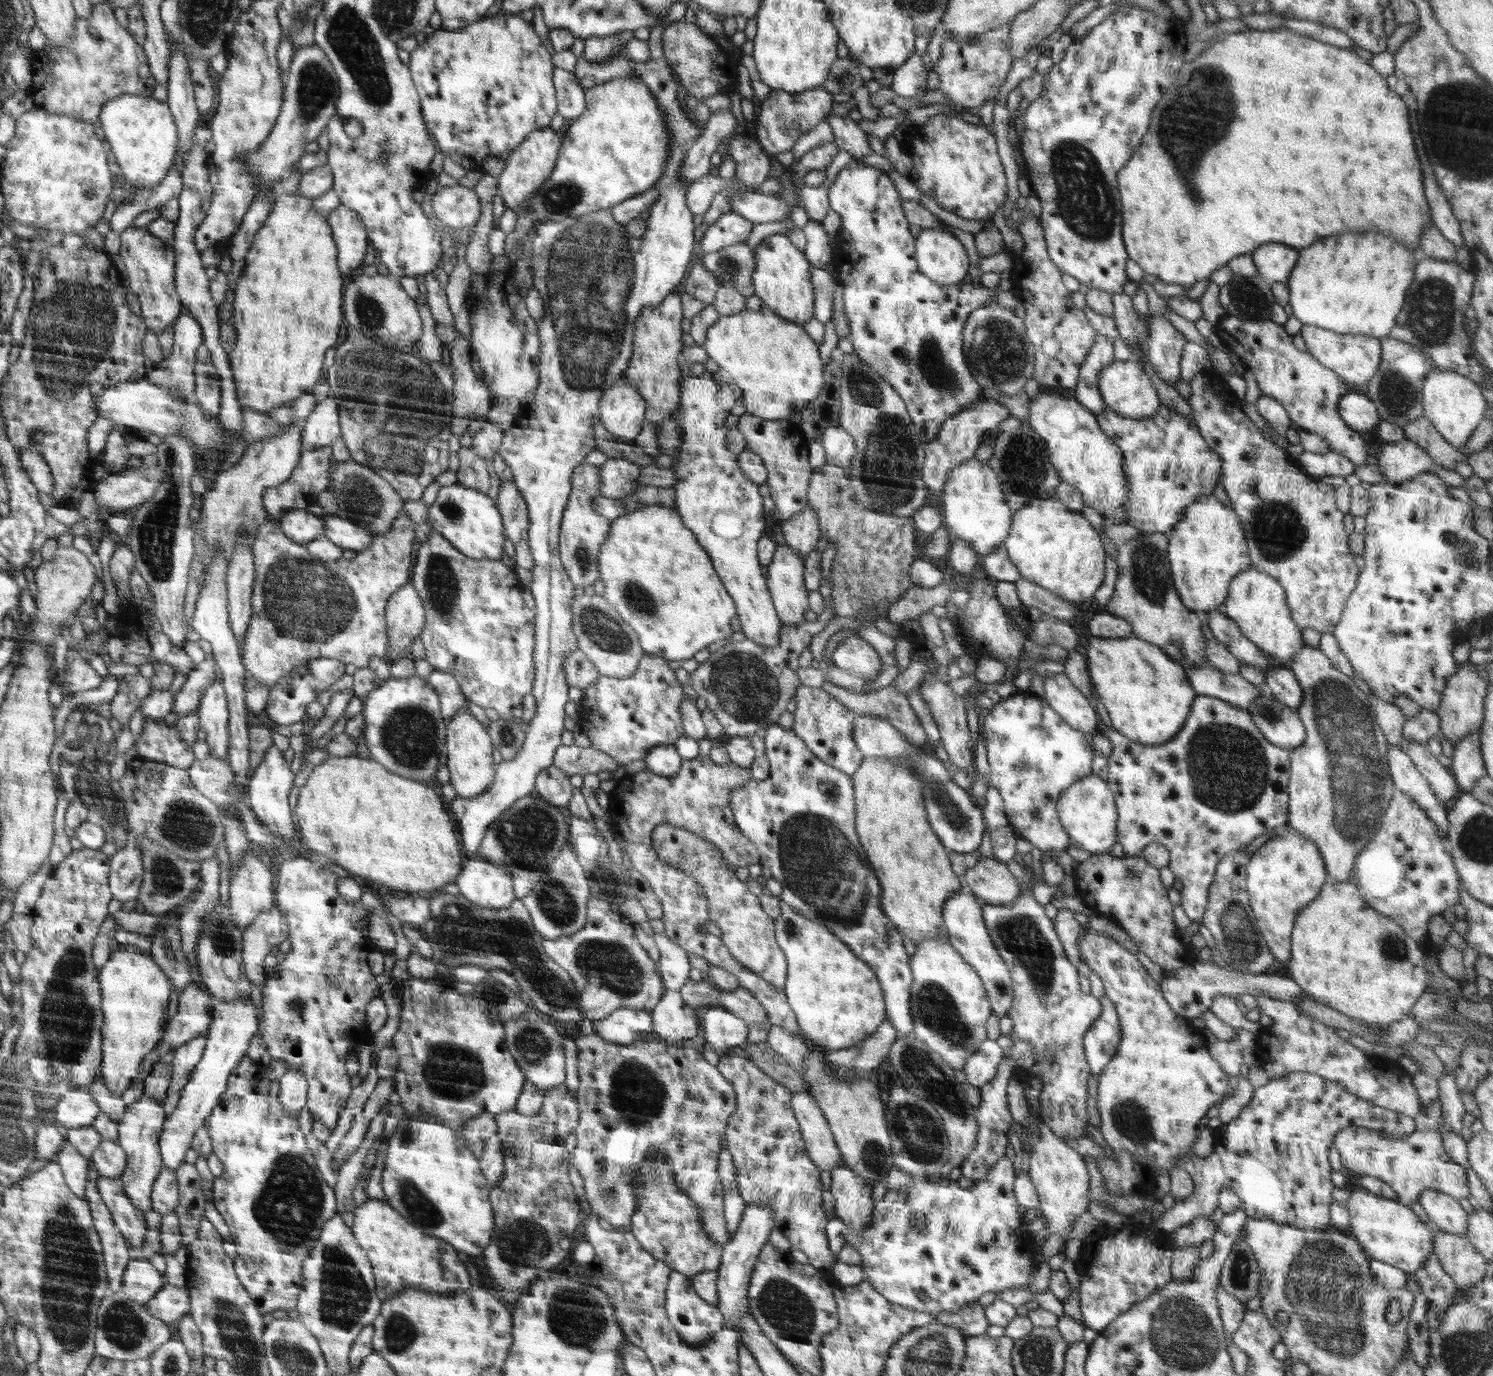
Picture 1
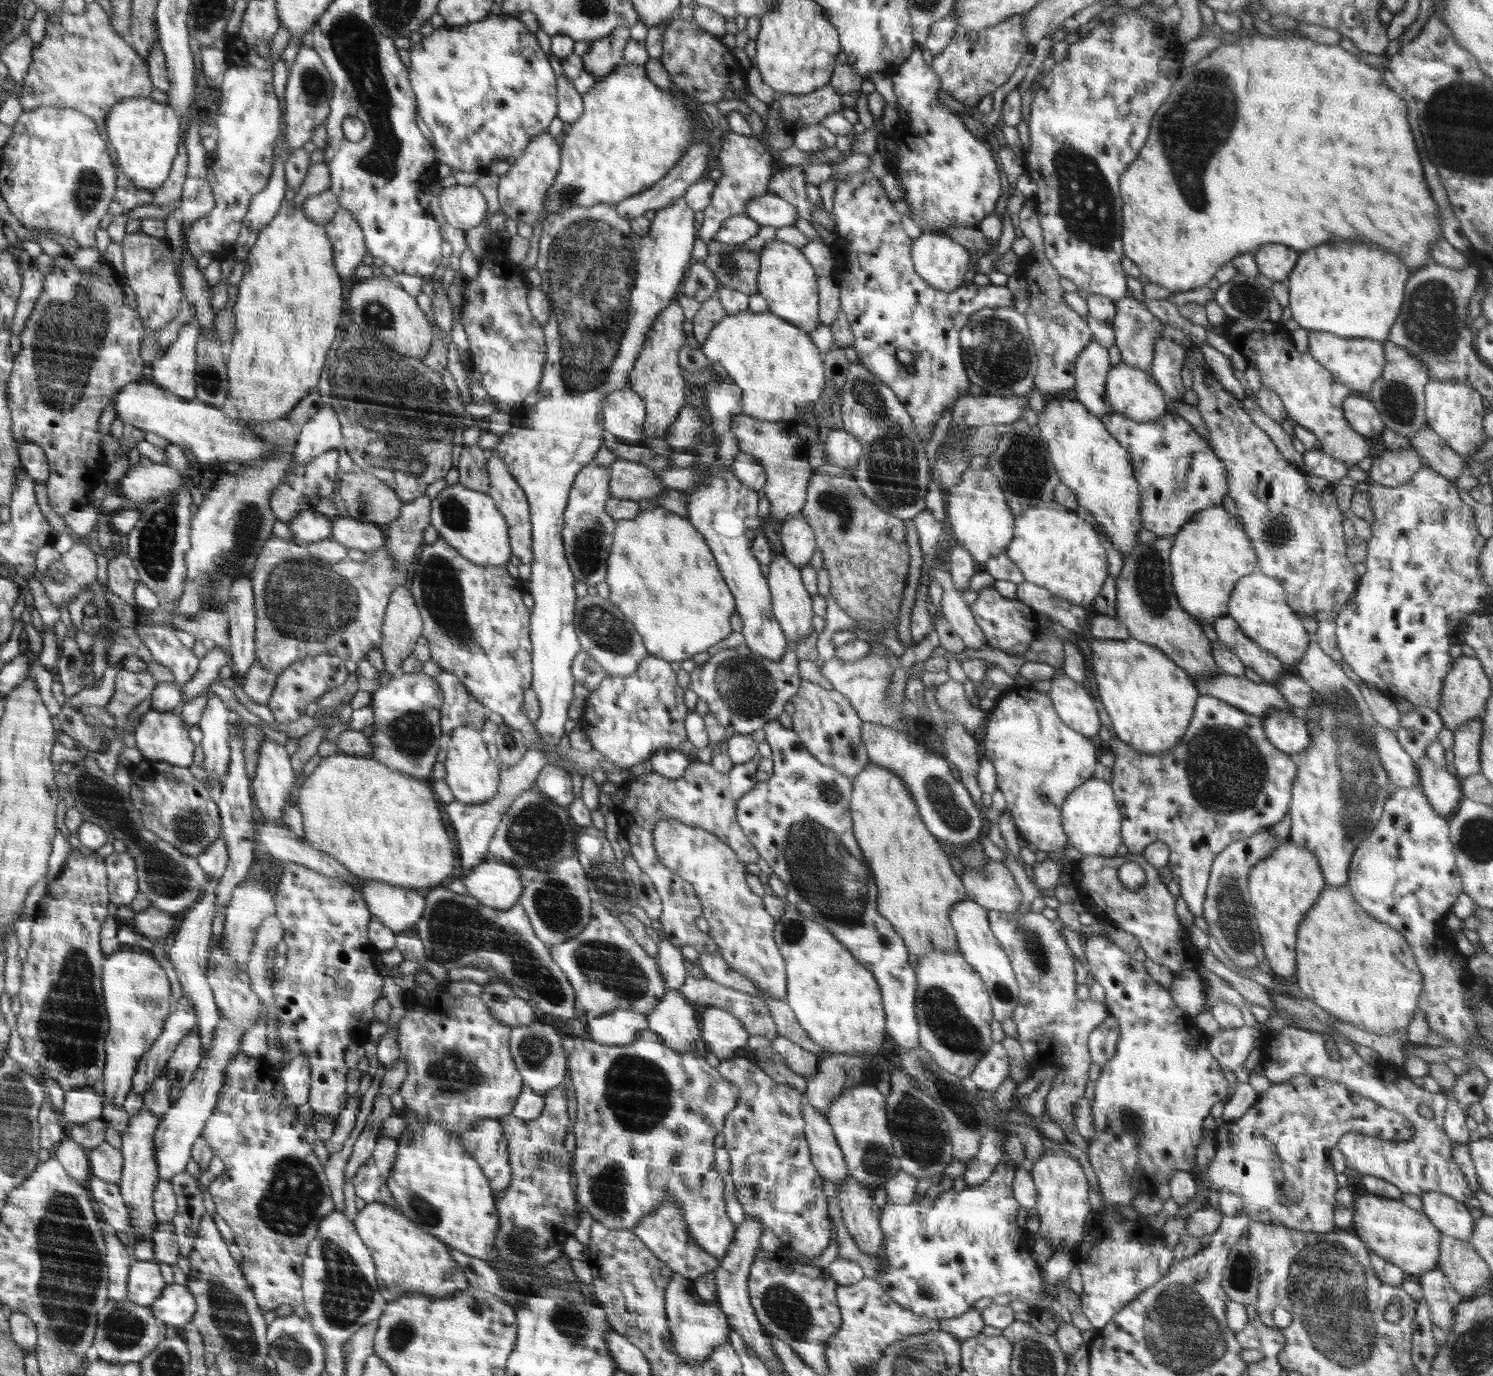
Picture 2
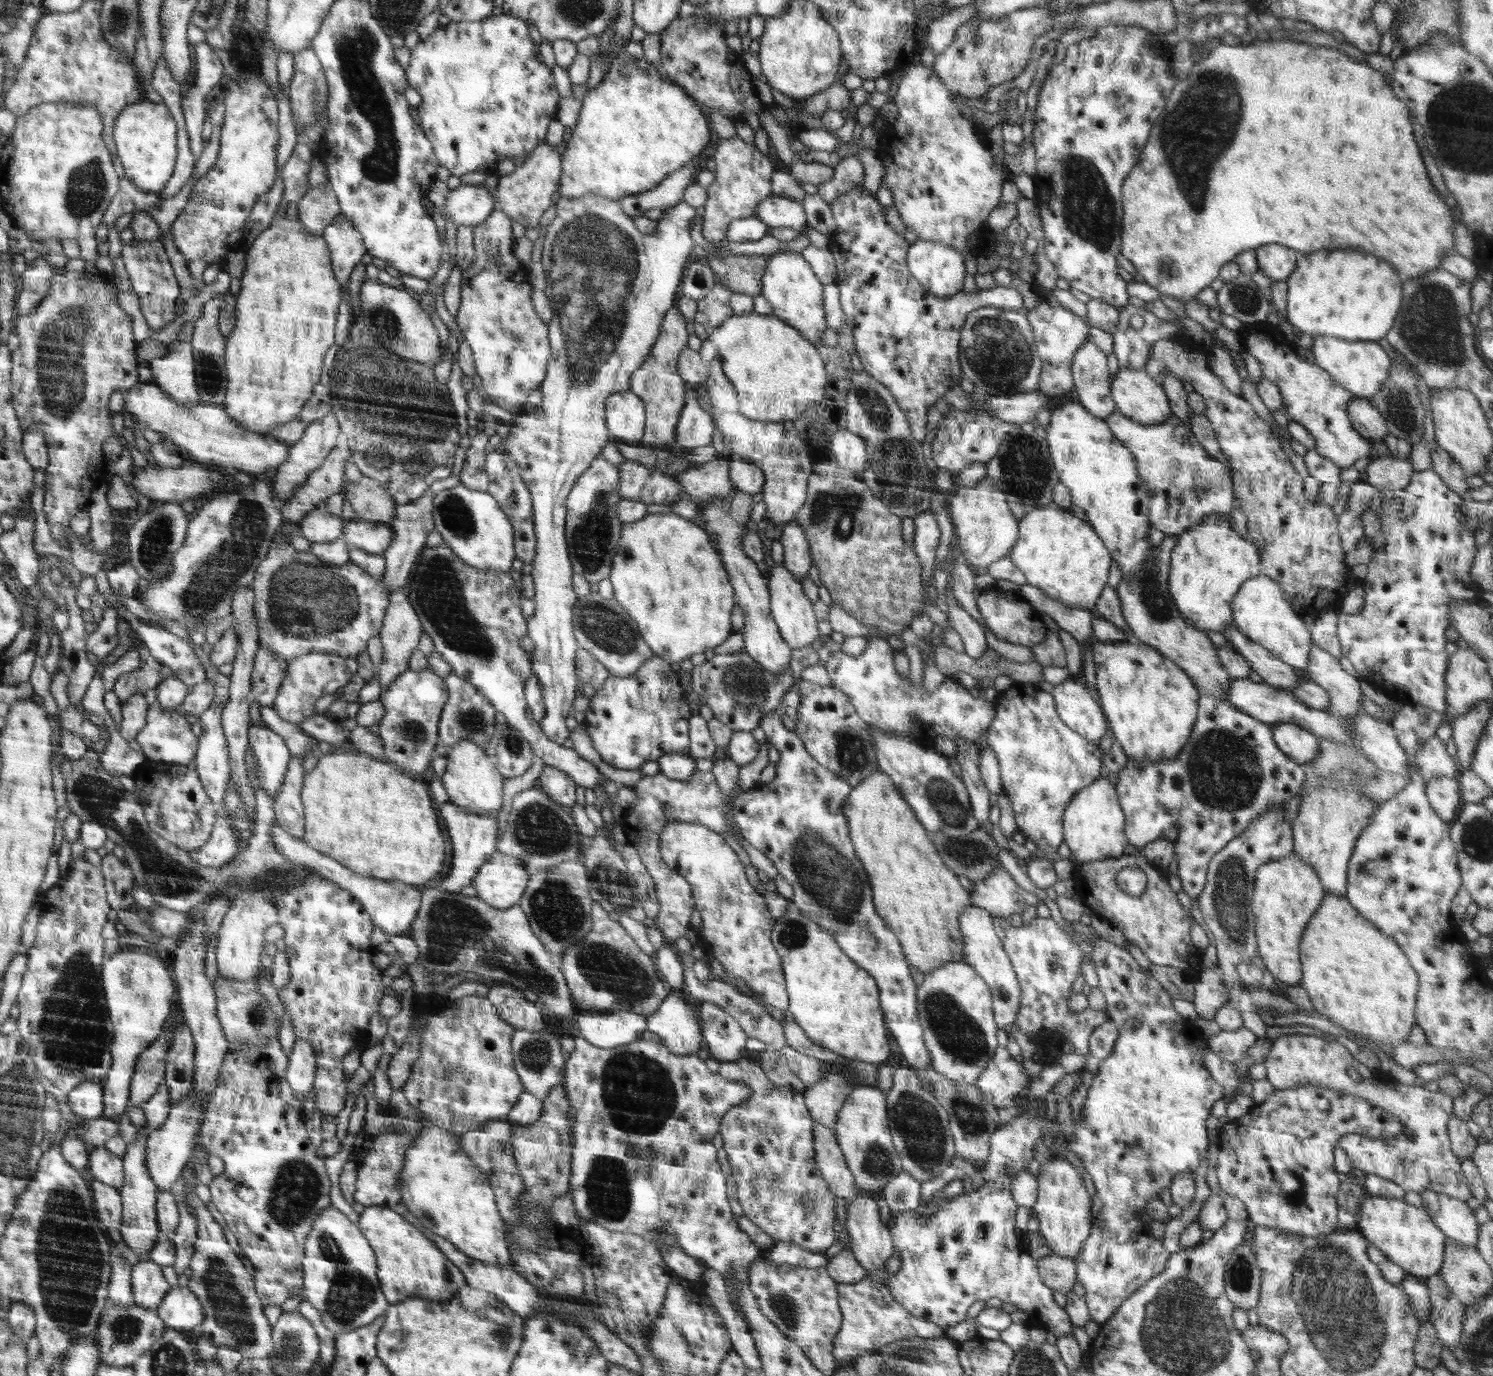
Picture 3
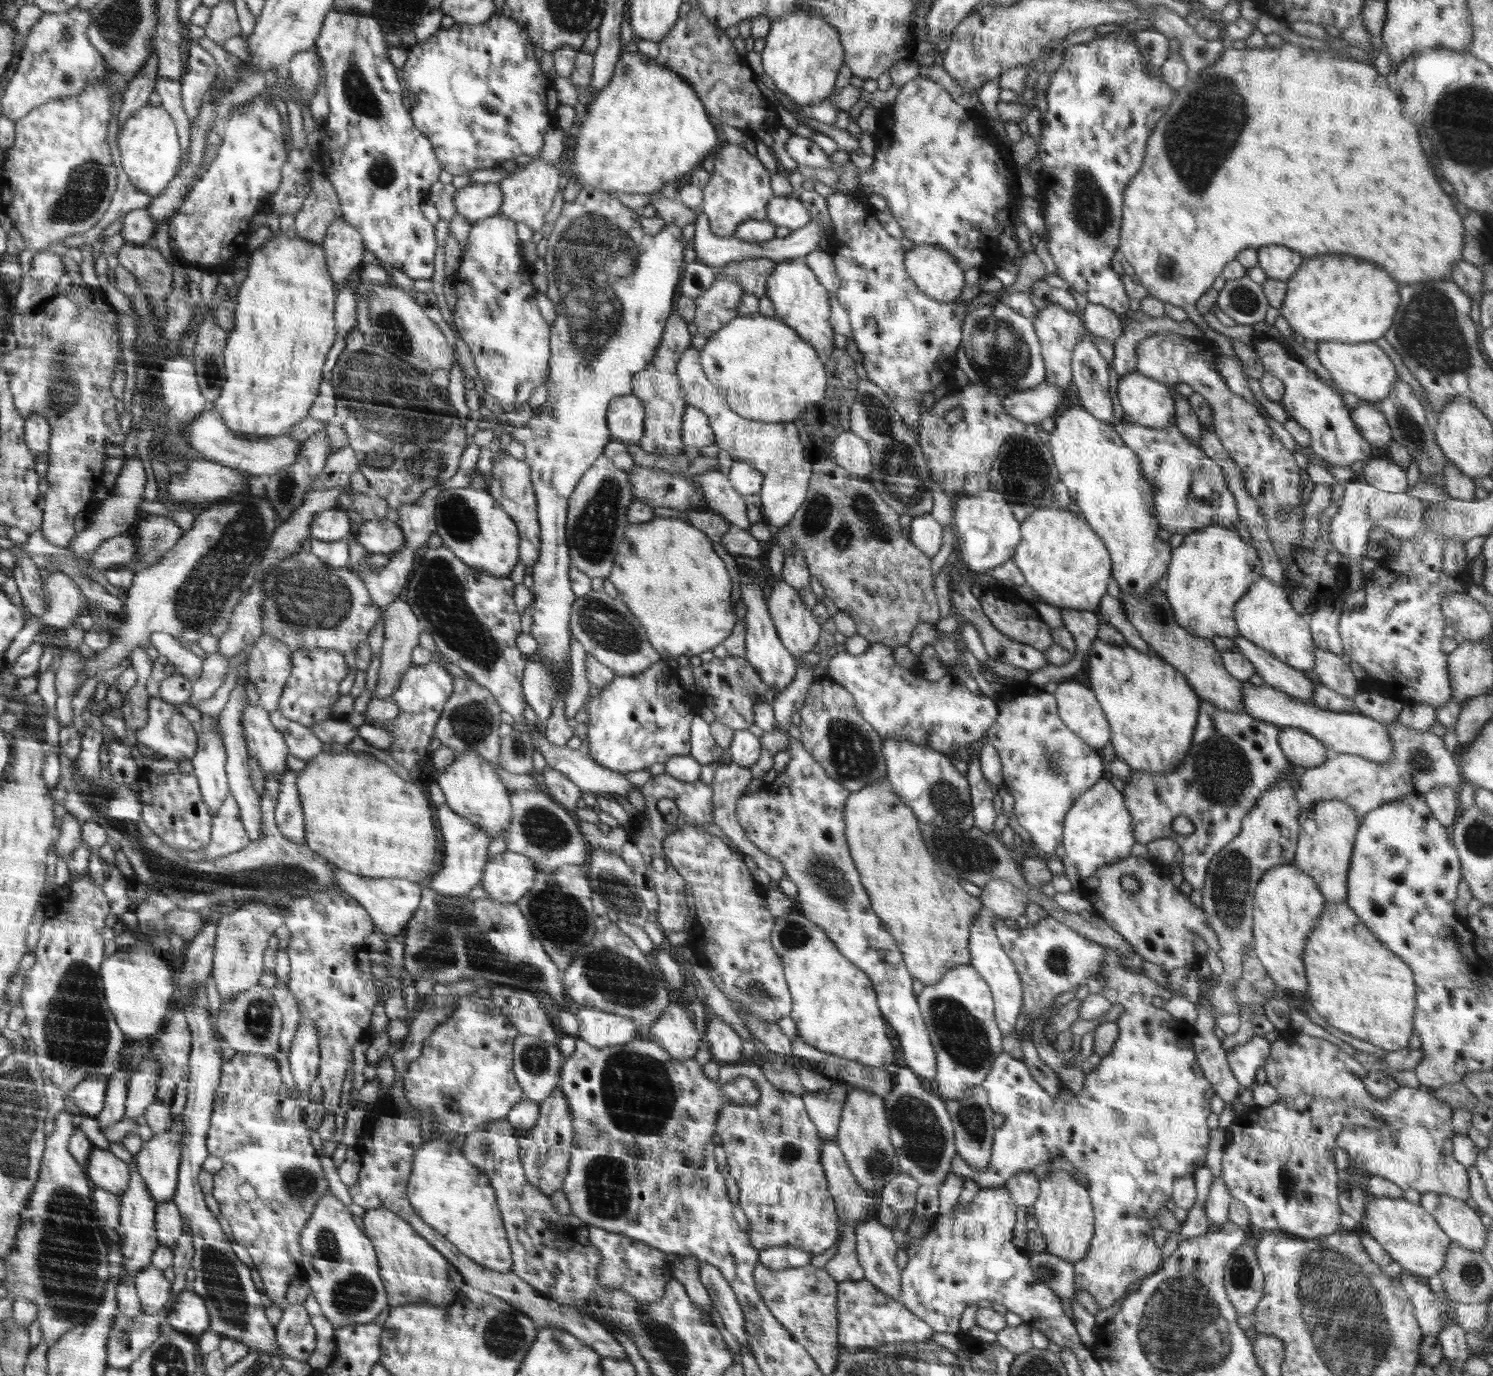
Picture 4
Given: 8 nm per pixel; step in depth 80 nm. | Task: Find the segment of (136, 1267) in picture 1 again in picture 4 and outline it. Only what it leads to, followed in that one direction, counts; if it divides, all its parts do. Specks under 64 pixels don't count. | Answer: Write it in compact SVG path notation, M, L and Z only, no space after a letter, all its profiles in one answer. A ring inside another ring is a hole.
M152 1264L140 1269L133 1279L143 1312L158 1315L170 1300L172 1282Z

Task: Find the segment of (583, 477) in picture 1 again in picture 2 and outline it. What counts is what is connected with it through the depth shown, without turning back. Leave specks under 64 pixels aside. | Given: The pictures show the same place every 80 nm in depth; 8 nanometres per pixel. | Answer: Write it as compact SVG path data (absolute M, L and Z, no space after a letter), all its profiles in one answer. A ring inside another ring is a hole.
M592 460L575 478L574 485L570 491L570 501L567 503L566 525L562 533L567 562L571 566L571 572L575 576L575 580L588 586L595 586L605 580L606 559L608 559L608 552L612 546L612 541L614 541L616 521L606 512L606 502L611 498L610 492L608 492L611 484L610 479L610 469L602 463Z

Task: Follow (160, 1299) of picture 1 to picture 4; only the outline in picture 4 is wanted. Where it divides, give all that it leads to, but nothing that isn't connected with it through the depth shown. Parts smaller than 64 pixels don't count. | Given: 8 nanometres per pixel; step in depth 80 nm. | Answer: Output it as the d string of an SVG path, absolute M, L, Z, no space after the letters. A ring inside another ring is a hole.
M195 1291L179 1292L176 1302L167 1314L168 1327L187 1334L204 1333L210 1322L211 1315L207 1305Z

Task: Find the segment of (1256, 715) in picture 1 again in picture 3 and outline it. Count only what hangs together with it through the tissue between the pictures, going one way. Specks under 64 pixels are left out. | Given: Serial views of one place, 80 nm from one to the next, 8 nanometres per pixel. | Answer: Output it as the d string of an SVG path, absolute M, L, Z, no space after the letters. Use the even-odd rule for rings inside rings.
M1274 722L1273 739L1278 748L1298 764L1308 764L1319 756L1319 738L1293 722Z

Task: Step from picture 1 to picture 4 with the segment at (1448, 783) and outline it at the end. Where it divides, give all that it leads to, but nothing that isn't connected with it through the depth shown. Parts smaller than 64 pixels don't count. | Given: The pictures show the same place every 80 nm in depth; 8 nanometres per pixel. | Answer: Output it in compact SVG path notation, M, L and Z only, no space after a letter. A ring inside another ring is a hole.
M1441 786L1440 788L1433 788L1425 794L1425 801L1428 808L1431 810L1432 816L1437 818L1442 826L1449 830L1457 820L1457 813L1459 804L1459 793L1456 788L1451 786Z

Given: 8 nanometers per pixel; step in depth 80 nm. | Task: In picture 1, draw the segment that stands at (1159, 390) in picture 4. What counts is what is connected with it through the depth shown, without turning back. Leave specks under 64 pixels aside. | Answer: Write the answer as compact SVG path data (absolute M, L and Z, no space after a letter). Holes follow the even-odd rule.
M1115 360L1110 366L1105 366L1098 379L1098 388L1107 408L1124 415L1126 418L1151 417L1157 413L1161 405L1156 387L1138 361Z

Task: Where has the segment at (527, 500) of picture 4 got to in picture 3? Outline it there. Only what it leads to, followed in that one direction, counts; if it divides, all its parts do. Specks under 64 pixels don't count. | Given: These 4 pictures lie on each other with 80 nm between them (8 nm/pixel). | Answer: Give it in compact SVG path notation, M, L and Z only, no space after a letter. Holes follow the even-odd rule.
M495 450L486 454L484 467L489 478L488 494L498 500L504 514L507 514L512 526L515 526L516 558L526 565L531 564L535 561L537 547L534 503L531 499L531 492L528 490L524 478L521 477L521 466L508 453Z

